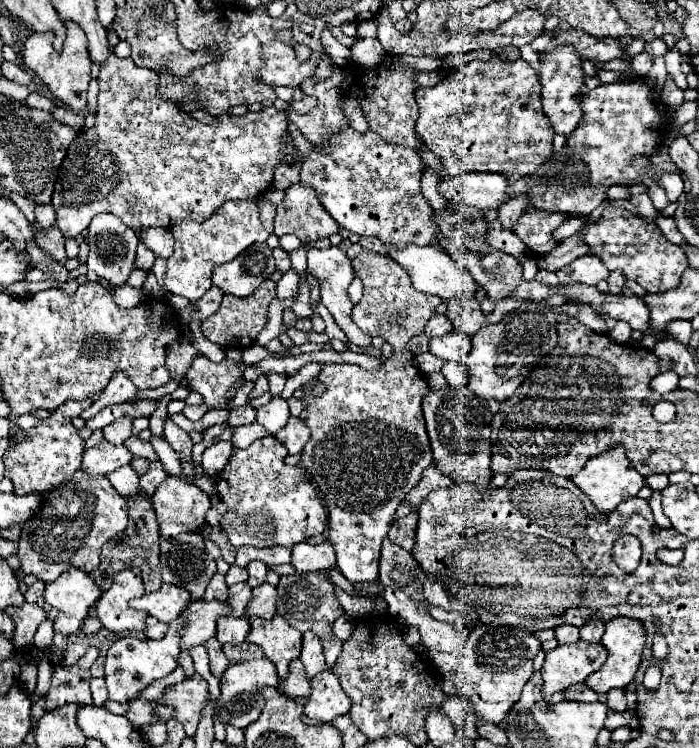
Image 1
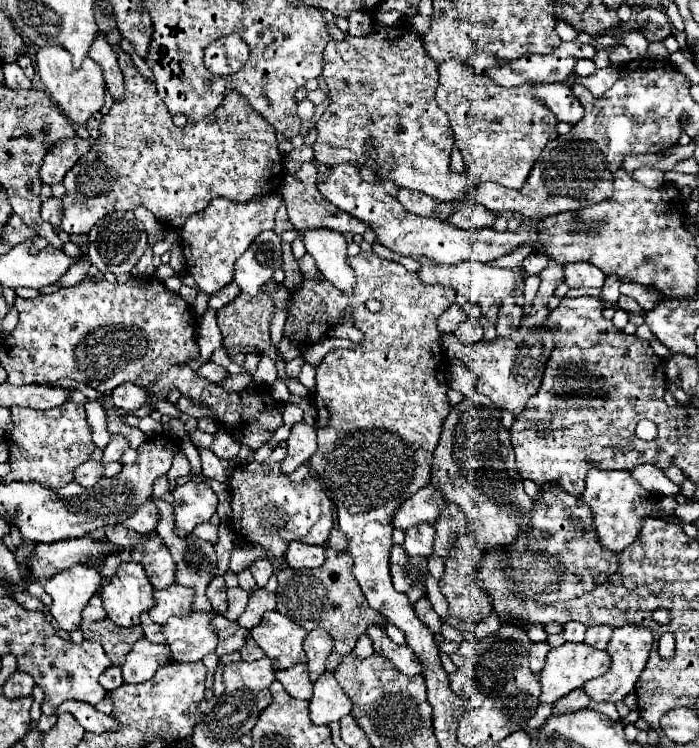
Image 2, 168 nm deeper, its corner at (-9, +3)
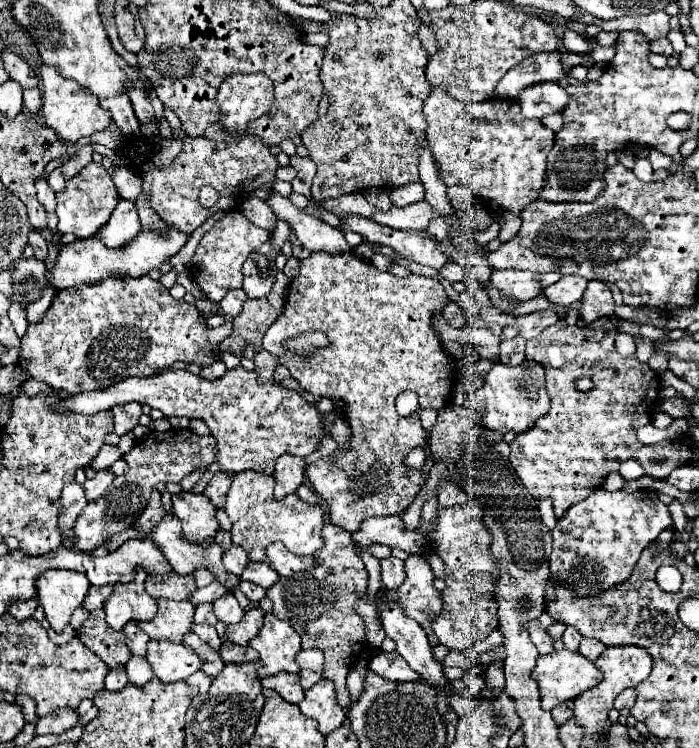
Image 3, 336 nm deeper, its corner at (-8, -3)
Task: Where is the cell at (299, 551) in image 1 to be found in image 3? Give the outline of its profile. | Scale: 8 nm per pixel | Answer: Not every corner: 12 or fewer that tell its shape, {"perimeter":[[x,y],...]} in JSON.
{"perimeter":[[281,542],[267,546],[267,562],[279,576],[309,570],[313,556],[295,556]]}

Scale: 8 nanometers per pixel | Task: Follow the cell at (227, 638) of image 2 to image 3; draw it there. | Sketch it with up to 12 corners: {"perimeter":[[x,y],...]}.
{"perimeter":[[187,632],[183,642],[201,658],[201,672],[215,678],[223,670],[219,652],[197,634]]}

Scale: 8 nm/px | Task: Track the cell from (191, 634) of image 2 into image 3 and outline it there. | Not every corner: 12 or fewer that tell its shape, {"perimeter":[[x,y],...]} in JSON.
{"perimeter":[[151,640],[145,660],[161,682],[177,682],[201,668],[193,650]]}

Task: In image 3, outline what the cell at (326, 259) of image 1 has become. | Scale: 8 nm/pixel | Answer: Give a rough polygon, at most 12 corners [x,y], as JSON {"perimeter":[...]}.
{"perimeter":[[271,192],[265,202],[289,224],[303,248],[341,254],[349,244],[339,228]]}

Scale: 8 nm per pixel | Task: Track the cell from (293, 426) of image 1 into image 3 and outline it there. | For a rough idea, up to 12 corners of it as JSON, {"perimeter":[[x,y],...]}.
{"perimeter":[[283,454],[275,462],[273,498],[295,494],[305,480],[303,458]]}

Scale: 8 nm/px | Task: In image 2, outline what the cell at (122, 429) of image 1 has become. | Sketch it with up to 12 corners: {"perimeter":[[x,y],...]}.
{"perimeter":[[112,434],[104,448],[104,462],[118,462],[128,440]]}

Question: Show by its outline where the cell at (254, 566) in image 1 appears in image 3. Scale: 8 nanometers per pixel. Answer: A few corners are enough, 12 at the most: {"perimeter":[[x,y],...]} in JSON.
{"perimeter":[[249,562],[241,580],[269,588],[279,574],[267,562]]}

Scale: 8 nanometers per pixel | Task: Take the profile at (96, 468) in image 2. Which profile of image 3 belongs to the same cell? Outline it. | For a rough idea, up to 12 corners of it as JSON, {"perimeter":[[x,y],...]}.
{"perimeter":[[69,482],[61,494],[57,528],[73,540],[73,522],[87,506],[81,484]]}

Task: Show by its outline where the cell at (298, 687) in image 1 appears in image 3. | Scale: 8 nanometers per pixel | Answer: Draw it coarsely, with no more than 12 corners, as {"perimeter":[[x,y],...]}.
{"perimeter":[[281,672],[261,680],[291,704],[303,700],[297,674]]}

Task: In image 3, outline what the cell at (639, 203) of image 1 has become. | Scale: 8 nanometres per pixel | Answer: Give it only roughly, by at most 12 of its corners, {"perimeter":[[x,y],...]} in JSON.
{"perimeter":[[635,158],[633,174],[641,182],[653,180],[647,158]]}

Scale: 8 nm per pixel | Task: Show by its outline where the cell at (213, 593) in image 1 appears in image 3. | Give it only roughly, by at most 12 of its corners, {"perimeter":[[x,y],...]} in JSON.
{"perimeter":[[197,606],[193,624],[211,624],[219,620],[213,614],[213,606]]}

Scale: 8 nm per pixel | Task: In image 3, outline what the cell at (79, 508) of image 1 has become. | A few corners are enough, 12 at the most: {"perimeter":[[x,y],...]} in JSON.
{"perimeter":[[165,516],[151,534],[177,574],[209,570],[227,592],[219,544],[203,548],[183,538],[181,524]]}

